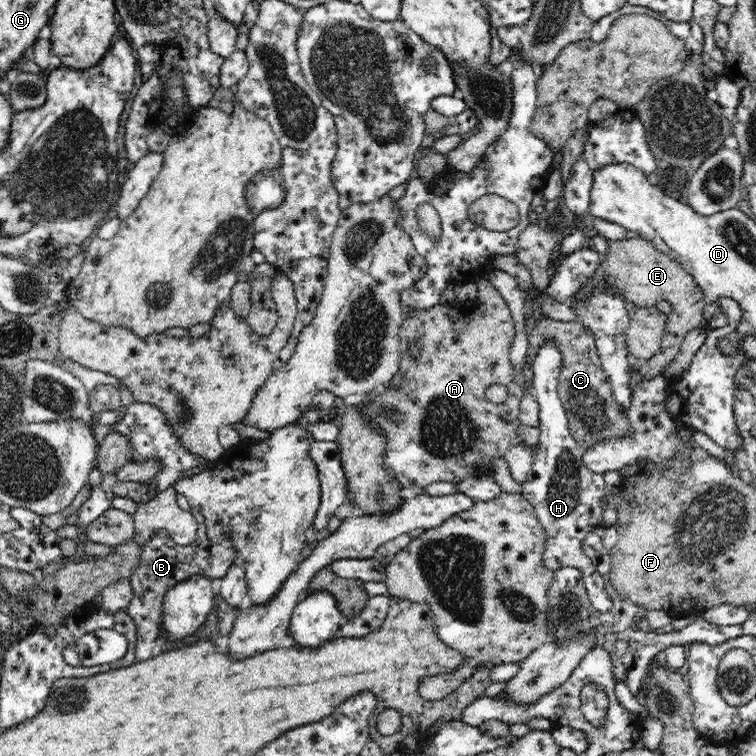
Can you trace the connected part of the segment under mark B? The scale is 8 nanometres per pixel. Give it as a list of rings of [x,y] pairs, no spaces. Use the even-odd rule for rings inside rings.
[[[166,529],[158,530],[152,538],[142,544],[138,568],[130,576],[130,584],[133,590],[132,600],[124,608],[128,616],[133,620],[137,630],[135,646],[135,662],[148,660],[154,652],[160,637],[160,624],[162,624],[162,598],[175,584],[189,579],[192,575],[202,575],[208,579],[222,578],[234,562],[241,561],[238,550],[231,545],[210,545],[210,556],[199,553],[197,542],[181,546],[172,540]]]

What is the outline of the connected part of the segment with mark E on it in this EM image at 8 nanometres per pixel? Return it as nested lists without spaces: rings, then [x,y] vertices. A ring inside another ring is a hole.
[[[637,235],[625,240],[608,241],[607,253],[604,254],[597,273],[588,280],[588,284],[580,288],[574,296],[576,301],[587,301],[589,294],[600,287],[600,290],[614,289],[618,291],[629,307],[654,307],[657,302],[667,300],[672,304],[672,312],[666,315],[664,337],[661,348],[652,358],[637,365],[637,371],[643,379],[653,379],[662,374],[670,366],[673,358],[680,352],[688,331],[705,326],[704,295],[695,279],[672,257],[659,252],[652,242]]]

